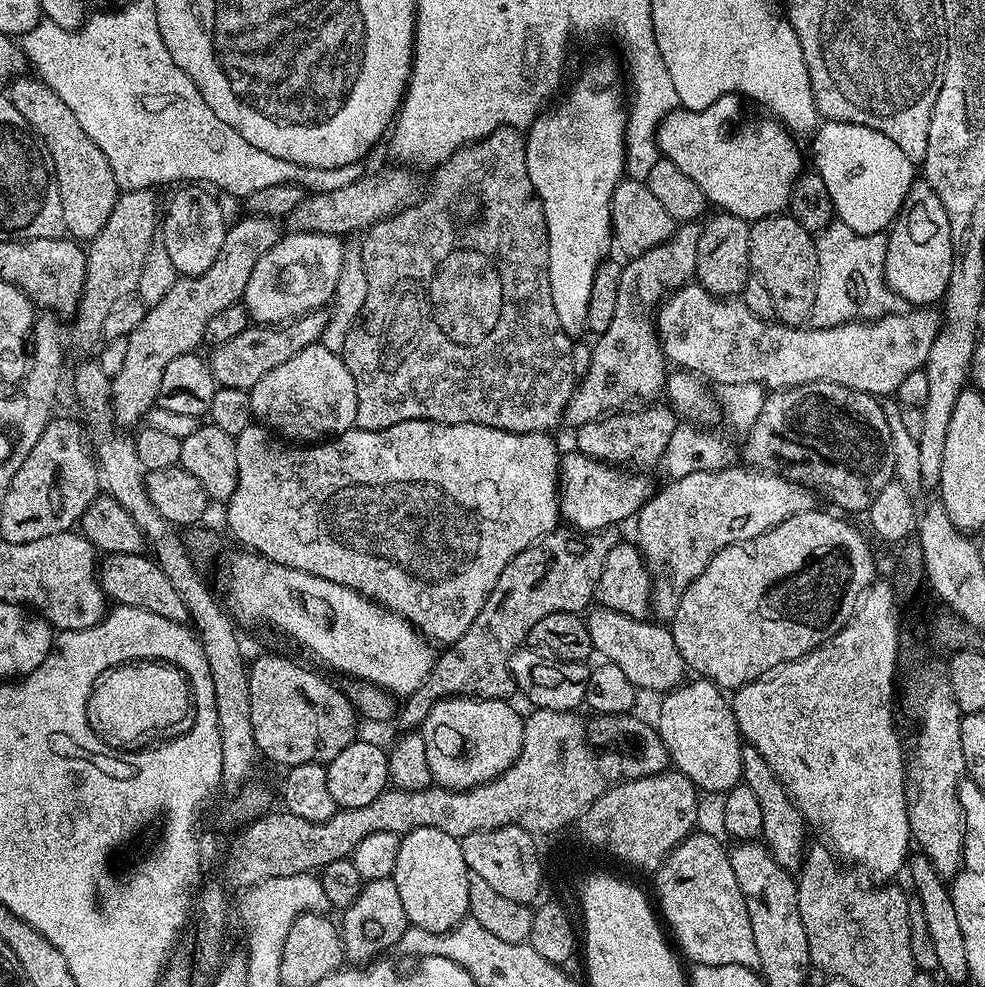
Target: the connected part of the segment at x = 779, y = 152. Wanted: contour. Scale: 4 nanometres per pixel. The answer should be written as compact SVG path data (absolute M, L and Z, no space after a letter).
M733 94L718 98L718 102L697 112L679 107L658 126L656 141L663 159L674 162L678 170L683 170L689 178L698 182L698 186L702 186L702 194L706 194L709 205L716 207L717 204L720 212L729 212L731 216L755 222L767 216L781 215L787 209L792 187L802 171L800 148L796 145L797 137L772 118L761 124L739 128L736 119L740 116L740 103L741 97Z

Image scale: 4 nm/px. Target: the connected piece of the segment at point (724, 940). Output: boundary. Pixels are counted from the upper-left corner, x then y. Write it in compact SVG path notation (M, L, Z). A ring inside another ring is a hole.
M693 831L655 869L656 896L660 899L663 923L670 932L672 927L678 948L680 943L679 951L684 951L693 965L734 964L759 969L758 945L754 942L754 930L750 926L750 914L738 878L734 878L730 866L729 849L720 845L718 837L700 831Z

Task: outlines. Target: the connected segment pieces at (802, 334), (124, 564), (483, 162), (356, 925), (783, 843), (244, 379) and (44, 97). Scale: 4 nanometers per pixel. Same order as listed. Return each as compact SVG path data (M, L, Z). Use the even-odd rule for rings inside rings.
M689 282L683 284L677 292L672 293L661 303L656 314L656 333L660 335L660 345L664 351L665 361L676 363L675 367L680 370L687 370L705 381L713 380L717 386L726 384L758 384L768 390L783 390L786 388L797 388L810 382L828 381L834 382L840 386L850 386L854 390L862 390L866 394L877 398L891 397L902 386L906 374L914 374L914 370L924 367L930 354L930 346L934 346L934 338L940 332L942 316L935 307L916 306L906 314L894 314L893 316L883 316L877 320L851 320L848 324L839 324L829 328L813 328L811 326L793 326L791 324L782 324L772 320L763 320L750 310L746 310L743 299L725 298L715 296L712 292L707 292L698 282Z
M135 552L134 554L105 555L98 564L100 589L113 605L138 610L150 610L150 614L158 614L162 618L170 618L170 622L182 625L189 623L186 602L182 602L182 594L174 590L170 578L160 569L151 555Z
M499 128L480 140L464 145L449 160L435 169L432 189L419 199L387 216L363 233L364 241L358 244L362 254L362 266L366 270L366 302L362 314L346 338L342 353L344 365L356 383L358 410L355 427L362 430L386 430L398 422L429 420L439 424L481 424L507 432L547 432L561 427L564 411L575 390L578 377L571 365L573 337L567 336L558 326L558 314L554 314L554 298L550 298L550 246L544 207L530 182L526 170L526 136L519 128Z
M390 878L369 880L363 885L350 907L343 909L344 921L339 921L340 937L344 940L345 957L353 965L364 966L375 961L383 952L392 952L402 934L409 928L406 910L402 910L402 898L398 898L398 886Z
M745 743L742 747L742 782L746 786L750 786L750 790L754 790L754 795L757 796L760 803L762 809L760 835L764 847L770 850L770 854L774 858L774 862L778 862L778 866L789 870L799 869L806 851L806 843L804 844L805 818L800 812L800 807L793 802L792 795L786 790L786 786L782 786L778 774L774 774L774 770L770 770L770 762L766 762L766 758L762 758L762 754L750 743Z
M327 307L315 308L300 316L296 320L290 320L279 326L249 326L242 330L230 342L222 342L211 349L212 356L207 357L209 367L212 368L212 376L221 388L242 388L251 390L262 378L262 374L270 374L274 366L282 366L286 358L294 358L306 346L320 343L320 335L326 330L329 309Z
M24 74L16 76L10 84L10 99L14 106L18 106L18 114L30 122L48 152L50 167L58 178L65 233L77 242L90 242L102 226L106 226L110 210L114 210L116 199L122 191L116 185L110 162L106 162L106 154L102 154L102 150L94 146L90 134L78 126L74 110L70 110L70 106L58 98L54 89L35 75L28 74L28 82L24 82Z

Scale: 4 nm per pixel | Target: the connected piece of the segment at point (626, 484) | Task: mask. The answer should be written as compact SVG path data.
M579 450L571 451L565 451L560 462L561 517L565 521L568 519L575 531L585 534L620 526L623 520L631 521L654 491L654 485L644 477L647 475L620 466L609 466Z

